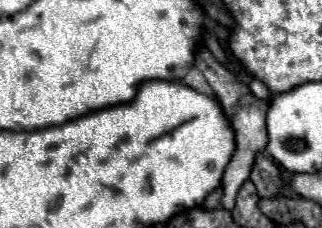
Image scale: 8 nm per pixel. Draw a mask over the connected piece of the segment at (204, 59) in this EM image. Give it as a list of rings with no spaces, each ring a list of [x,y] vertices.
[[[199,48],[197,50],[197,56],[195,56],[195,68],[199,68],[203,72],[203,76],[207,78],[209,86],[213,88],[213,94],[217,96],[217,100],[221,102],[227,118],[231,120],[233,128],[235,128],[235,134],[237,134],[237,152],[235,156],[231,158],[225,174],[223,174],[223,200],[221,200],[221,206],[231,210],[233,204],[235,204],[235,196],[241,188],[241,184],[249,178],[251,174],[251,168],[255,164],[255,158],[259,152],[265,150],[267,146],[267,128],[265,128],[265,114],[267,114],[267,108],[269,108],[269,102],[265,100],[259,100],[251,94],[249,86],[239,82],[237,76],[233,72],[229,72],[225,66],[221,66],[213,54],[207,50],[207,48]]]

